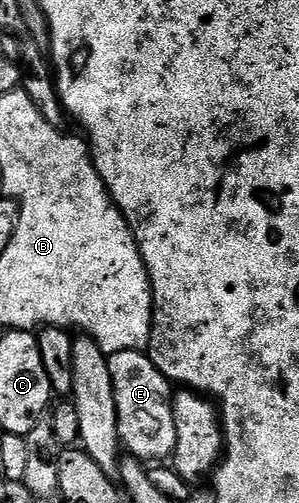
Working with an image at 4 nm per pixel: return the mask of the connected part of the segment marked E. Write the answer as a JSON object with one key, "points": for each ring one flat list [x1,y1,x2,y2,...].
{"points":[[124,350,109,353,112,386,116,394,116,414,118,429,122,439,122,447,129,455,138,457,143,462,166,462,171,459,176,450,176,418,174,417,174,396,171,381,152,363,145,351]]}

